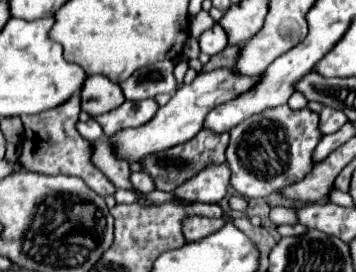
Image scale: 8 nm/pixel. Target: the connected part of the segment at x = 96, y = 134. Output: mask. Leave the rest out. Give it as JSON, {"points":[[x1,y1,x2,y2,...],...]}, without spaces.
{"points":[[96,120,78,122,78,128,76,128,76,130,80,132,80,136,88,138,90,142,94,142,94,140,98,140,98,138,102,138,102,136,104,136,104,132,102,132,102,128,100,128,100,124,98,124]]}

